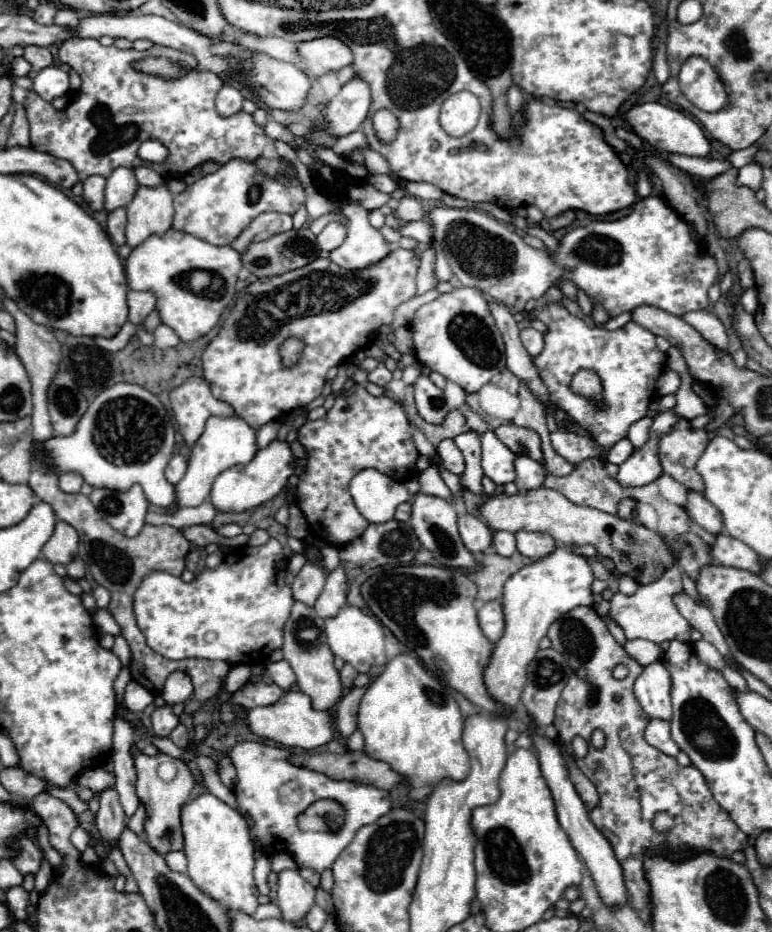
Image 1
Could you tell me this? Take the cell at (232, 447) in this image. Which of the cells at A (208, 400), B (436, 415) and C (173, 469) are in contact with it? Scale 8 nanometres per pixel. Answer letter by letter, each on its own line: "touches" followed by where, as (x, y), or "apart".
A: touches (206, 423)
B: apart
C: touches (185, 472)

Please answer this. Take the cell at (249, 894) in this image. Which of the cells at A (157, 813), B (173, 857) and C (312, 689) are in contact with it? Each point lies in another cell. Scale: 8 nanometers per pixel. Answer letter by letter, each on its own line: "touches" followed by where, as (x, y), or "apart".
A: touches (180, 824)
B: touches (186, 860)
C: apart

